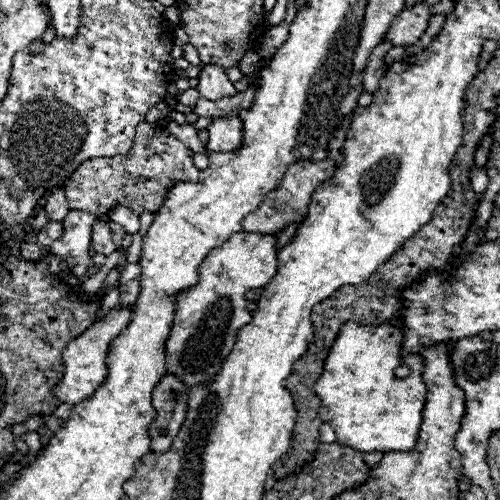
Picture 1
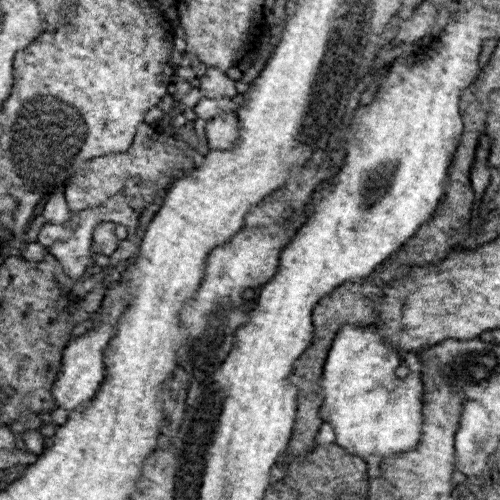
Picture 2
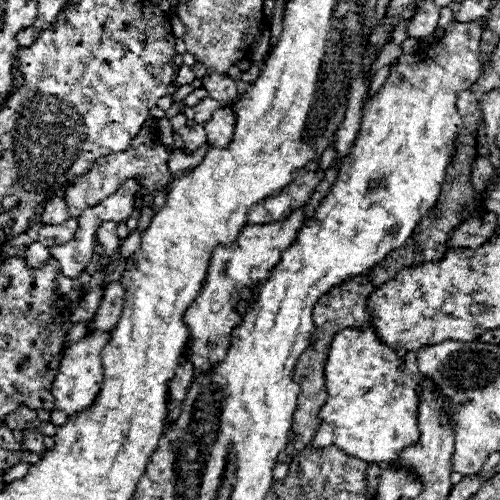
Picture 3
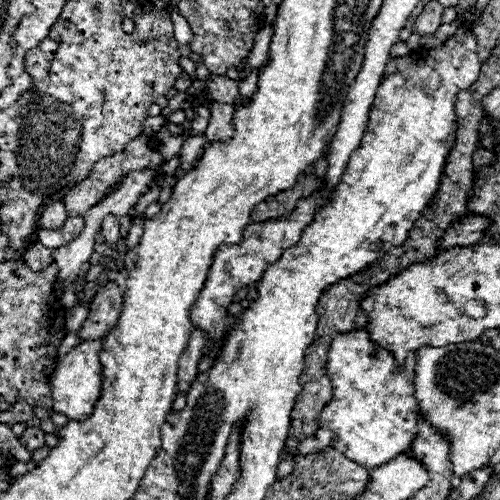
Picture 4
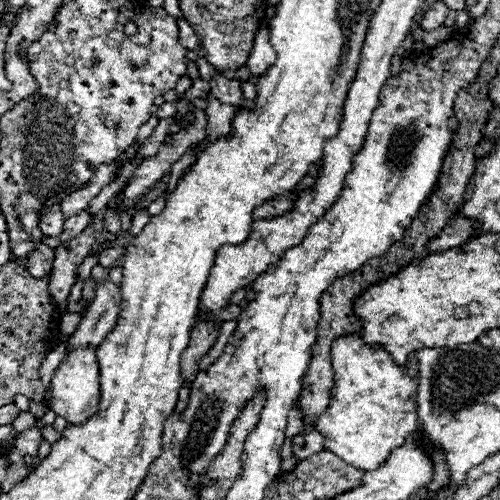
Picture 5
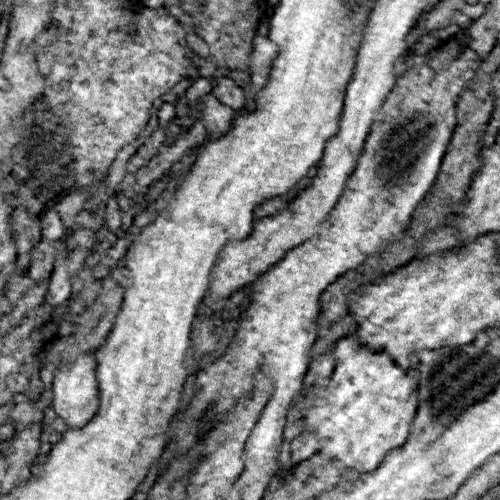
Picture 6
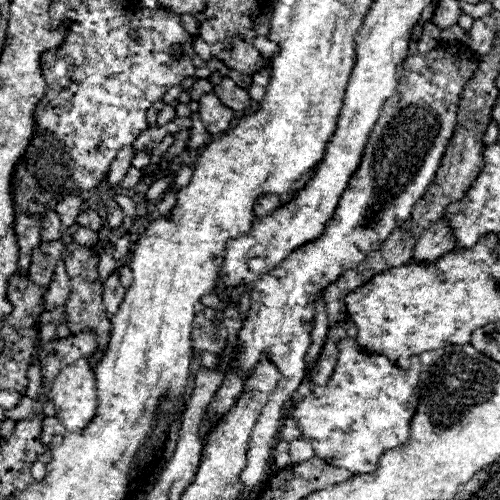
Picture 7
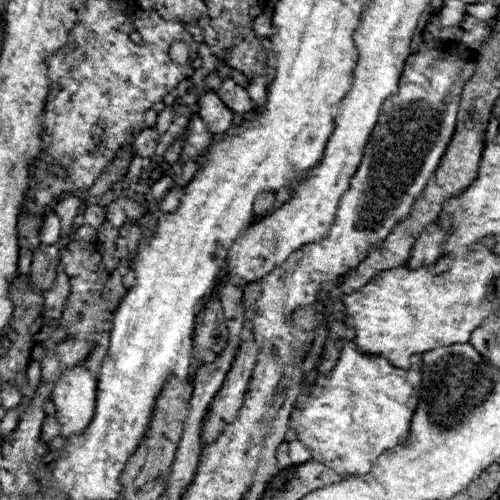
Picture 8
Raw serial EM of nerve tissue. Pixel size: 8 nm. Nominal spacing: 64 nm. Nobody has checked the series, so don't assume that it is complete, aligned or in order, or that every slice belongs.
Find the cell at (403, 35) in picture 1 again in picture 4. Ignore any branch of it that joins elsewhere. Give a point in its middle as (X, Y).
(429, 22)

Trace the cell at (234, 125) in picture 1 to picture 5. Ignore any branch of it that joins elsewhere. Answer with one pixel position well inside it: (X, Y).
(220, 117)

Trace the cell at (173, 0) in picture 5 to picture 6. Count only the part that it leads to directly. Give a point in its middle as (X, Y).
(183, 17)

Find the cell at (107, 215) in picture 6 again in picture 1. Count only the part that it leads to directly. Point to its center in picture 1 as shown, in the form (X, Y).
(102, 237)

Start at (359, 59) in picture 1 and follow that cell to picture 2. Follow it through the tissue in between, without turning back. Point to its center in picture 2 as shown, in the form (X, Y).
(385, 6)

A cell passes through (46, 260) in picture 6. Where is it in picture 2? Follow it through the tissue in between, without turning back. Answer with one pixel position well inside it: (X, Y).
(33, 252)

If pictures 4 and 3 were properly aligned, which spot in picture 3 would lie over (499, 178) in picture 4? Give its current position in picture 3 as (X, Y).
(499, 178)

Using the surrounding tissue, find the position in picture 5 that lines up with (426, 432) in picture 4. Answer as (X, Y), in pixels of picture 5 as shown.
(426, 432)

